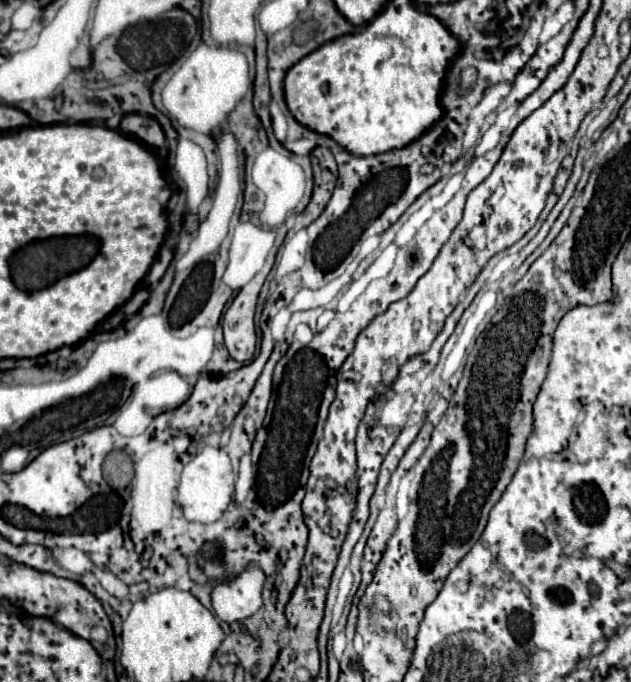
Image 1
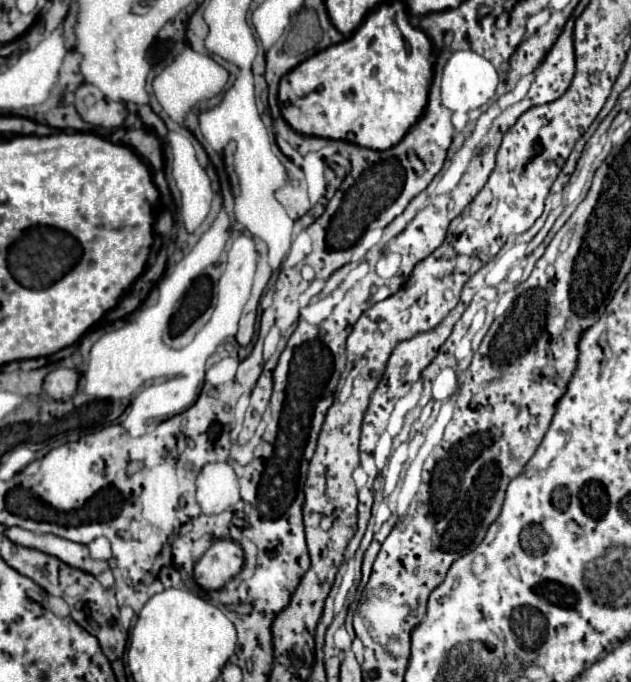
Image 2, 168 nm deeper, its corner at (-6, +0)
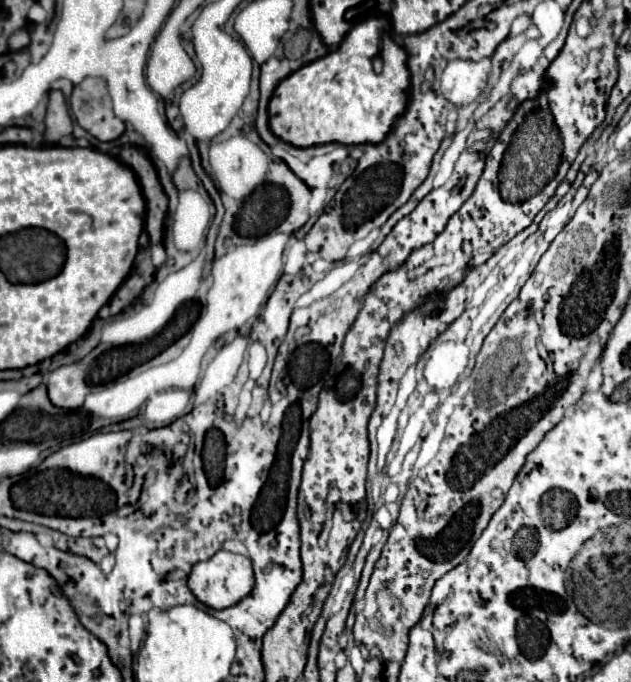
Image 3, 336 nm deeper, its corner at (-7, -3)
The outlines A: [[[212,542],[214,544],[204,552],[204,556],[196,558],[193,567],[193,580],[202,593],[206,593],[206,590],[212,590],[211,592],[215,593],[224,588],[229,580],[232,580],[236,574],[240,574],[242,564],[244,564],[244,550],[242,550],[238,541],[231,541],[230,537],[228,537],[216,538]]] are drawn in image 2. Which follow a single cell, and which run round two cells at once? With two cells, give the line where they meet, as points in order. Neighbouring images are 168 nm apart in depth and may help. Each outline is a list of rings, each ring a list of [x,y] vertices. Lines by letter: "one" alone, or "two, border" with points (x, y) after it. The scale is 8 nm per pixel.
A: one

